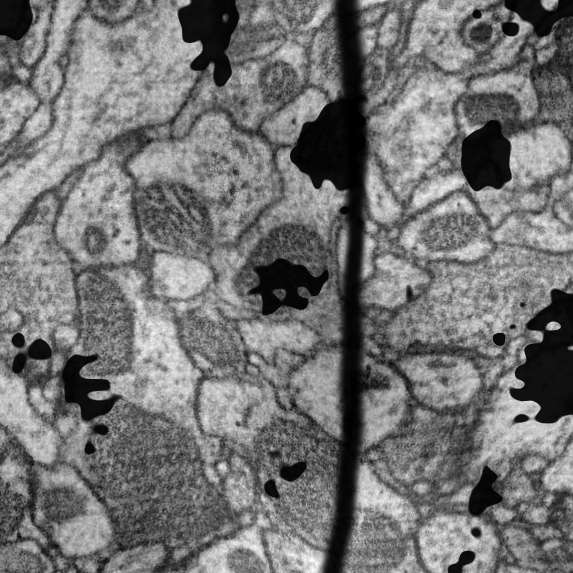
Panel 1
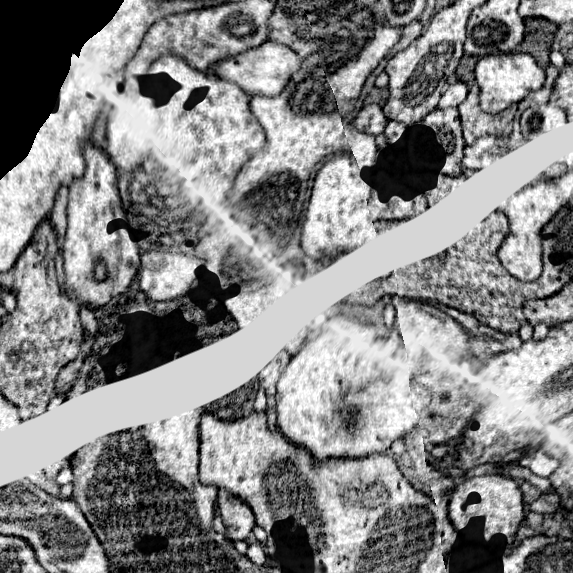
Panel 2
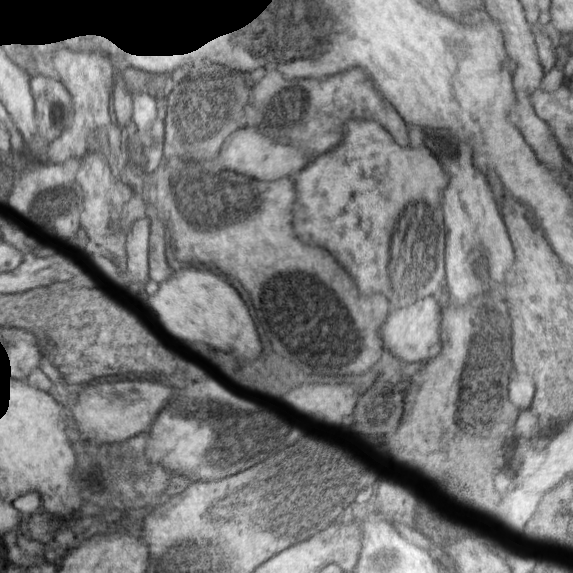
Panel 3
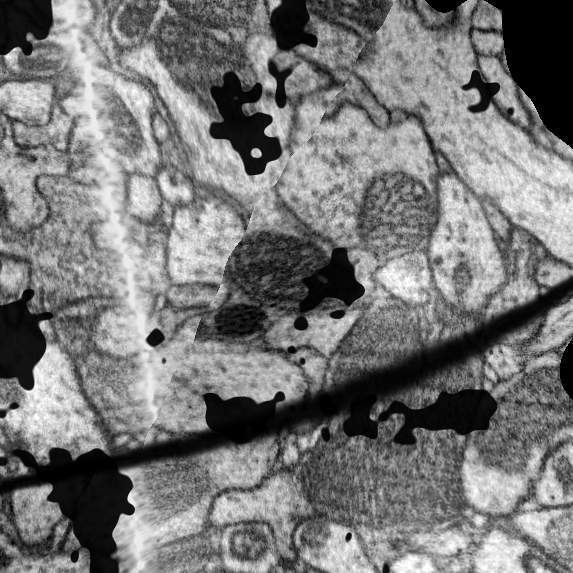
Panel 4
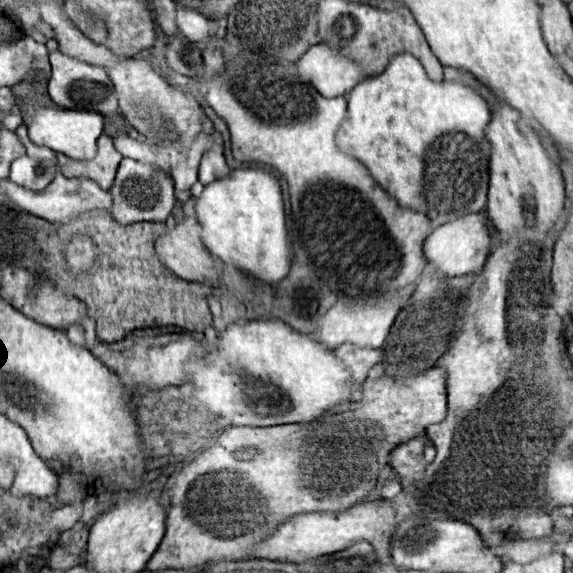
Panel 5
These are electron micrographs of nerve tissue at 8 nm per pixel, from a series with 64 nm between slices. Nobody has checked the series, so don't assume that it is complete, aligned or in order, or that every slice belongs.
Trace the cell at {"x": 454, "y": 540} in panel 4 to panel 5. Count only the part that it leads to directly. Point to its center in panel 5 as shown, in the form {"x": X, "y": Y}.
{"x": 533, "y": 525}

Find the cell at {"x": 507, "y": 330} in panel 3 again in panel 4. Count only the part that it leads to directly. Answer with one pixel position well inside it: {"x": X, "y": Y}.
{"x": 386, "y": 453}

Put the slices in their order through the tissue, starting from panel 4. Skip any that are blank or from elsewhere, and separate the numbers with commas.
4, 2, 5, 1, 3

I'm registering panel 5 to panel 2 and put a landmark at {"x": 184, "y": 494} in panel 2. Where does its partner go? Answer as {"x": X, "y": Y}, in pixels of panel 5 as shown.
{"x": 466, "y": 423}

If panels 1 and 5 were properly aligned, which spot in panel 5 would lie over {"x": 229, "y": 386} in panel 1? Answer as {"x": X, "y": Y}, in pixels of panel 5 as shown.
{"x": 407, "y": 381}

